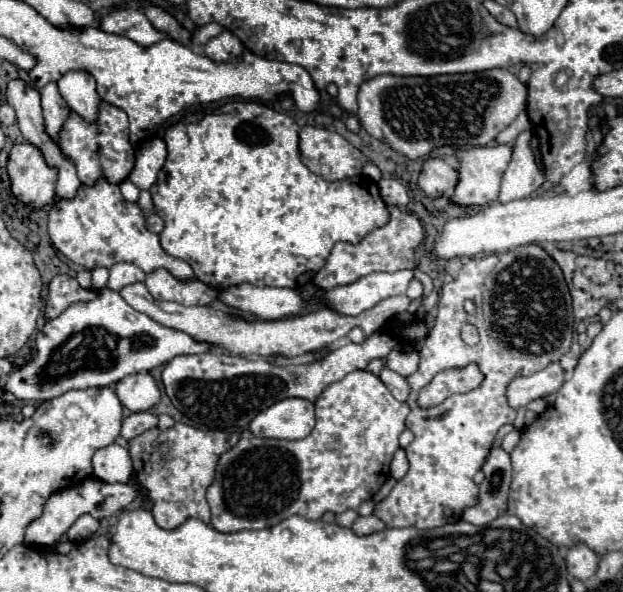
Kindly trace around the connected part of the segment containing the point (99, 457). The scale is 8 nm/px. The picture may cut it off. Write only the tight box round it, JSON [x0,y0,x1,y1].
[92,443,132,483]

